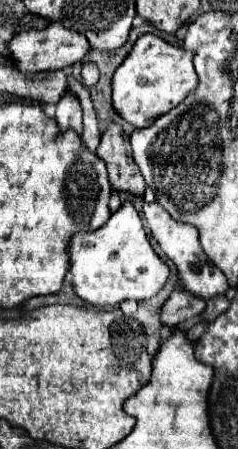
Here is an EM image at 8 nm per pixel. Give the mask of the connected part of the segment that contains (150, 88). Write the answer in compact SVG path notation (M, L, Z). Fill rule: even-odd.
M145 33L137 39L131 53L113 75L113 105L131 125L149 127L157 117L177 107L189 93L193 93L197 83L199 77L191 51L171 45L153 33Z

